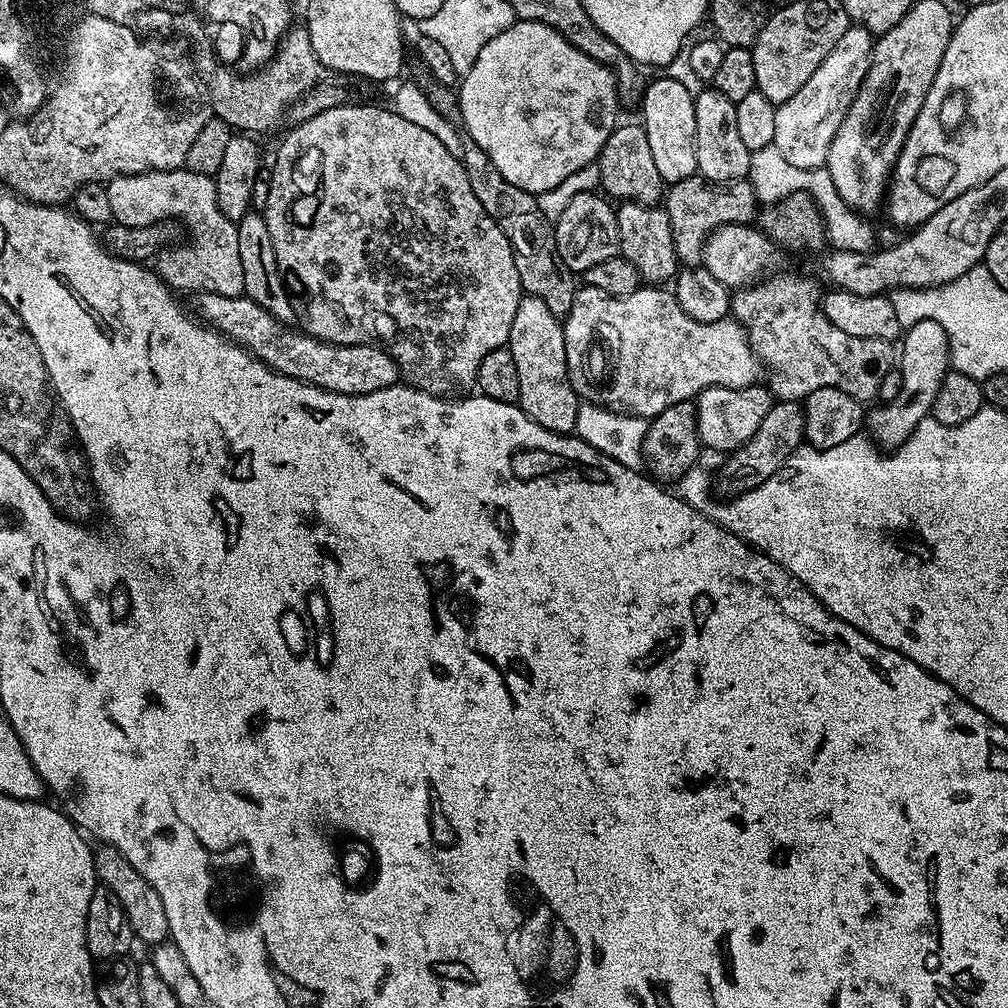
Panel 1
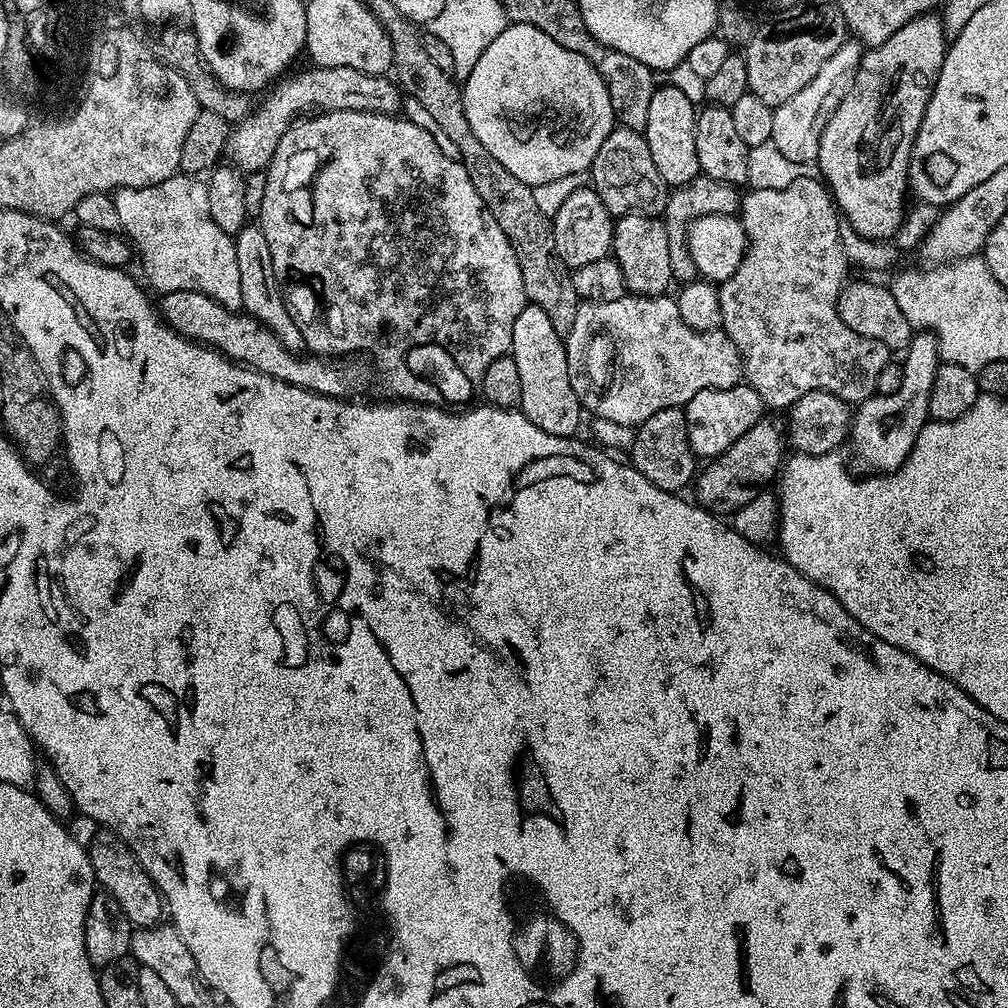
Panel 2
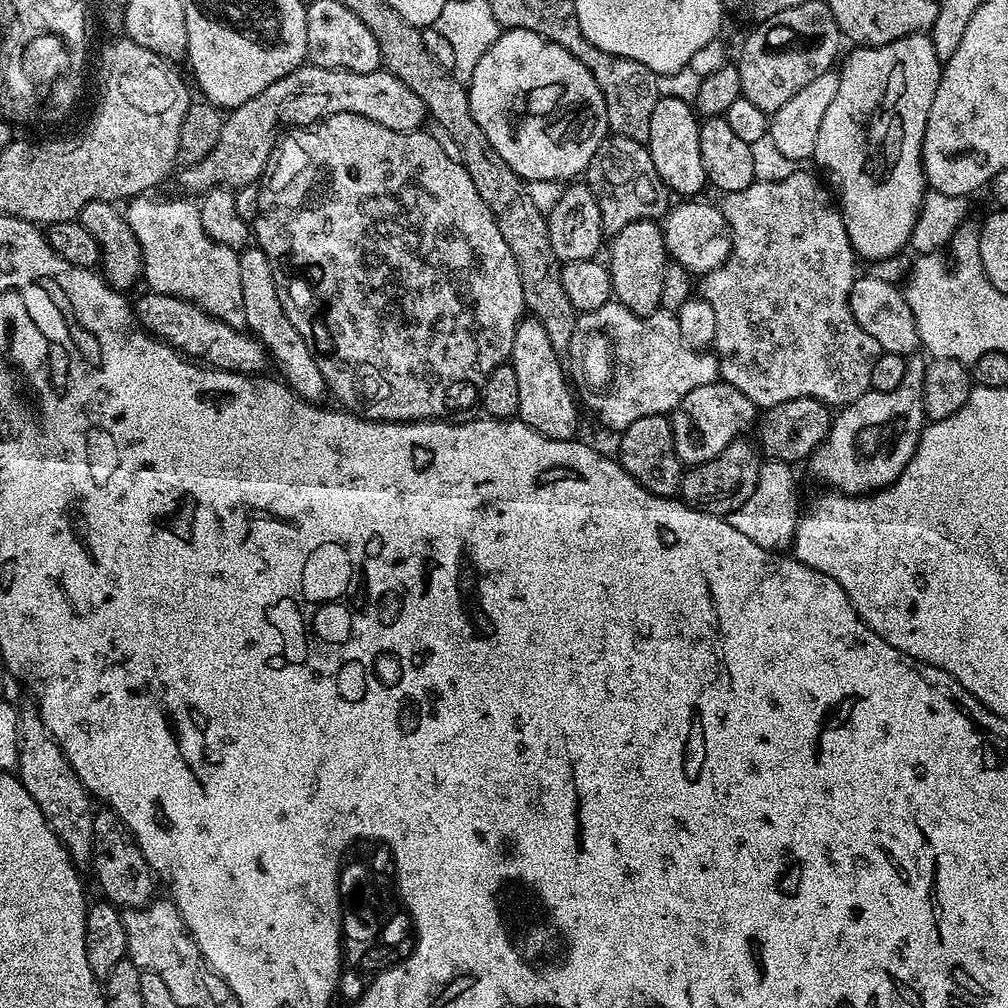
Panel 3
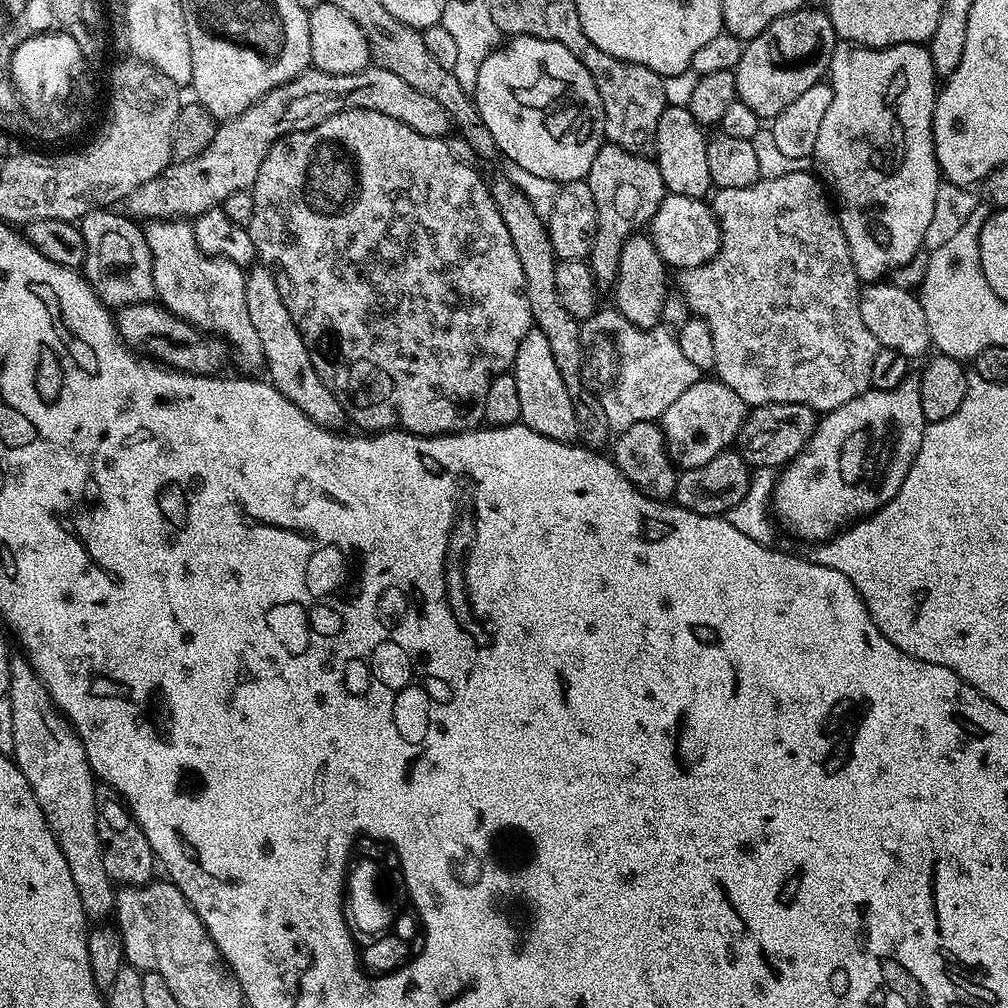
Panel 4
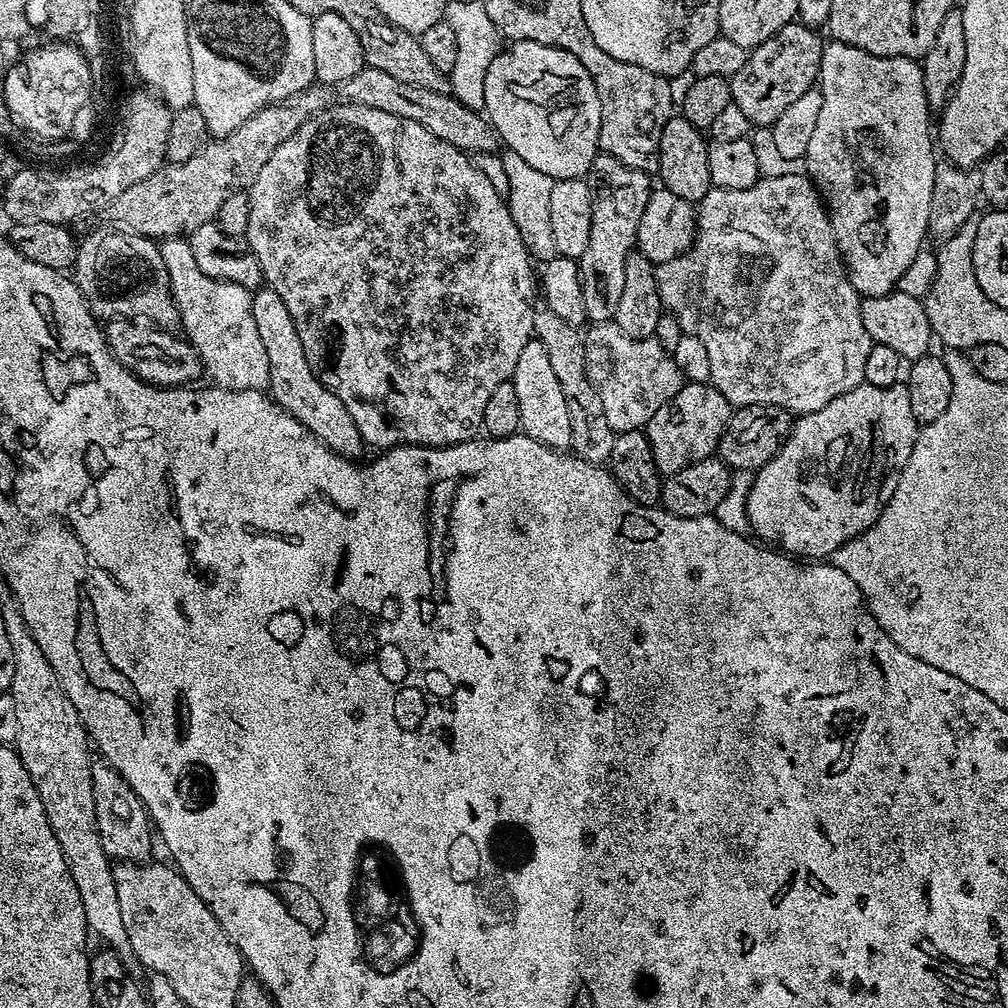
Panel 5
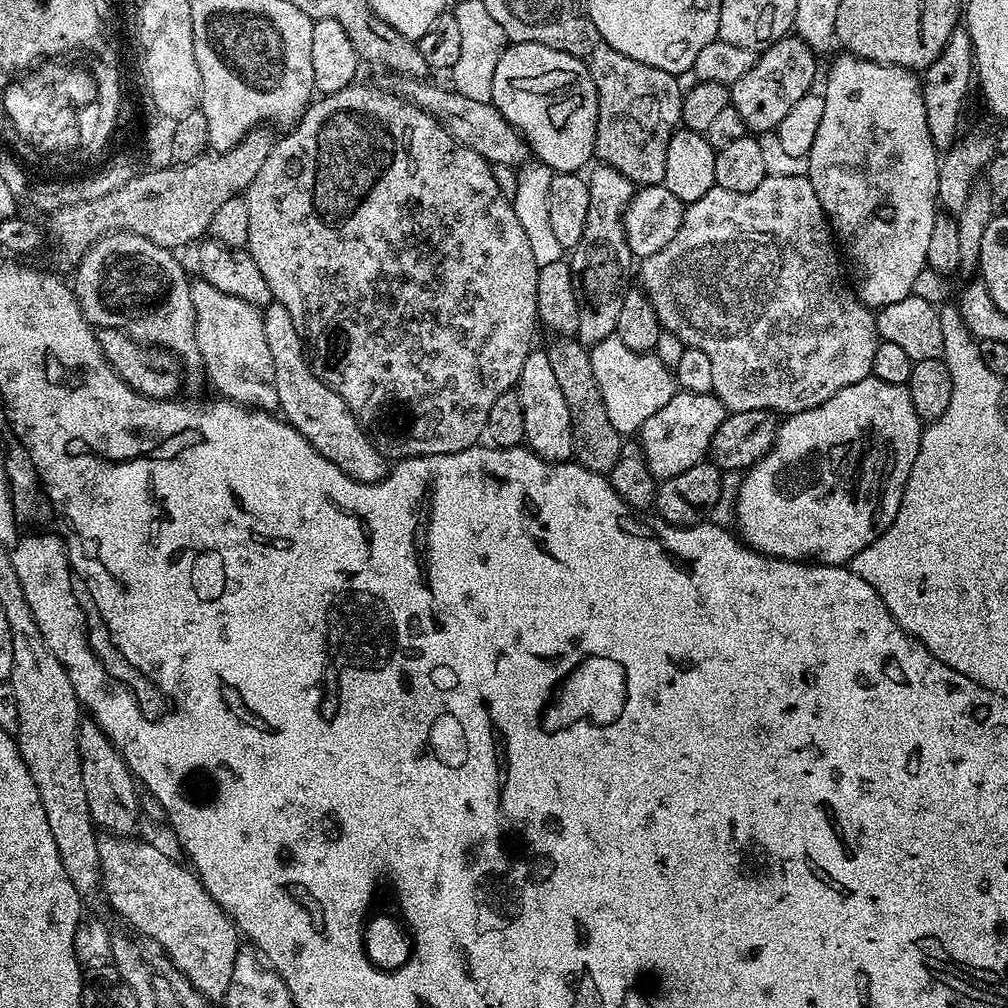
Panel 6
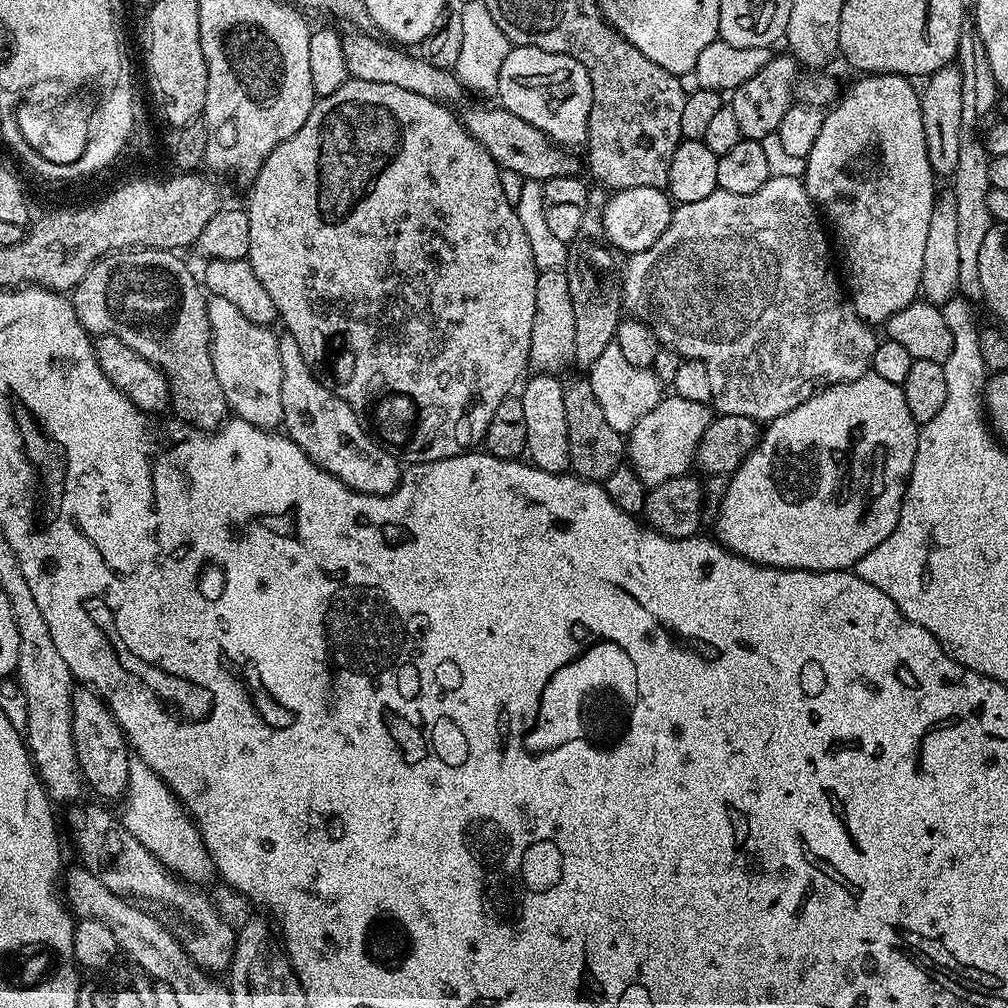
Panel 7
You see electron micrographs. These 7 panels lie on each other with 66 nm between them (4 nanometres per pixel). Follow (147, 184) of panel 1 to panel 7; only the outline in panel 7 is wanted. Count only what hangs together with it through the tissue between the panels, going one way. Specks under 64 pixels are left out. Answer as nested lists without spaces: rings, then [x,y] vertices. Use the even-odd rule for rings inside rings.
[[[211,295],[207,318],[212,328],[212,361],[218,384],[237,419],[259,428],[277,429],[282,423],[282,362],[279,339],[265,325],[250,322],[238,306]]]

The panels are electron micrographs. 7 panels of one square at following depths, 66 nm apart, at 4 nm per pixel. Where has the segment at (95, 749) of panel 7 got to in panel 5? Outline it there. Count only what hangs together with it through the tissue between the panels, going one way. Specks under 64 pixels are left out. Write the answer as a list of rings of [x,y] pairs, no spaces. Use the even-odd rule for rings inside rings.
[[[93,763],[92,786],[94,788],[94,814],[98,826],[98,838],[102,838],[102,850],[106,850],[109,861],[143,864],[149,859],[154,844],[154,829],[152,821],[144,804],[130,790],[126,778],[118,774],[111,764]]]

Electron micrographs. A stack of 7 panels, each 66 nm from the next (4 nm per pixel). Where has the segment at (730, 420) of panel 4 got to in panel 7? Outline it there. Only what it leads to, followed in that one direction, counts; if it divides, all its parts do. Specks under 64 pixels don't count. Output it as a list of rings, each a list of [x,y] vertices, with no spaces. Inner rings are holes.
[[[668,394],[661,399],[650,414],[638,418],[632,431],[626,436],[626,460],[642,478],[645,486],[661,484],[670,478],[685,475],[693,467],[698,450],[698,442],[702,442],[702,434],[706,434],[706,426],[714,419],[714,412],[708,404],[689,402],[686,398]]]

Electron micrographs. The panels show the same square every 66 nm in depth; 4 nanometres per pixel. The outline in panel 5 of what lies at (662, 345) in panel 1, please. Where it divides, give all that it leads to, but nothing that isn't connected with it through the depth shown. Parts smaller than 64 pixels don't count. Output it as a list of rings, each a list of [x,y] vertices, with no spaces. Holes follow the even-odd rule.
[[[615,322],[592,324],[584,336],[588,377],[602,398],[606,422],[617,432],[643,429],[686,383],[676,357],[655,338],[630,338]]]

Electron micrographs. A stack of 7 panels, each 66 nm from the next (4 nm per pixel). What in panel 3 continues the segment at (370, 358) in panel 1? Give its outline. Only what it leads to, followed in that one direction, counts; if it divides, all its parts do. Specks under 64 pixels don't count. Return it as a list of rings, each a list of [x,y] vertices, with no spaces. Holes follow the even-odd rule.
[[[151,290],[145,293],[145,296],[134,300],[134,311],[141,328],[163,344],[175,348],[180,355],[188,357],[189,361],[203,362],[205,365],[227,372],[264,374],[269,371],[268,350],[255,336],[212,317],[199,305],[192,304],[188,300],[170,294],[158,294]]]

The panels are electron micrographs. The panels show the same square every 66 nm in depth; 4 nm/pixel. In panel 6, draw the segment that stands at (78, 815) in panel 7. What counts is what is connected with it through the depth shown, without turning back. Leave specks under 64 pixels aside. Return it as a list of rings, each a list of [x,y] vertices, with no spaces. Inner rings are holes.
[[[111,834],[97,839],[102,892],[108,895],[113,910],[129,924],[127,927],[133,933],[141,932],[146,939],[153,940],[172,959],[169,960],[171,967],[187,976],[191,984],[203,994],[205,1001],[223,1001],[234,974],[234,958],[242,947],[236,925],[214,902],[214,898],[210,898],[206,886],[202,886],[199,876],[191,867],[183,868],[179,859],[162,854],[155,843],[148,841],[147,844],[144,840],[136,839]]]

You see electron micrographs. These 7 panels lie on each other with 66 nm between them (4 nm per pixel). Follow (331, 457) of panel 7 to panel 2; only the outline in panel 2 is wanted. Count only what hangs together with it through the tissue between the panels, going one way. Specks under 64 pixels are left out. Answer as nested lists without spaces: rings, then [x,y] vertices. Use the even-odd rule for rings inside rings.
[[[245,226],[241,232],[235,233],[236,257],[238,258],[238,278],[242,282],[241,309],[255,320],[261,320],[271,332],[280,339],[282,346],[291,352],[299,353],[304,348],[302,330],[294,326],[294,318],[290,318],[290,310],[280,293],[280,283],[274,274],[274,262],[270,262],[270,246],[266,242],[266,234],[262,234],[259,226]]]

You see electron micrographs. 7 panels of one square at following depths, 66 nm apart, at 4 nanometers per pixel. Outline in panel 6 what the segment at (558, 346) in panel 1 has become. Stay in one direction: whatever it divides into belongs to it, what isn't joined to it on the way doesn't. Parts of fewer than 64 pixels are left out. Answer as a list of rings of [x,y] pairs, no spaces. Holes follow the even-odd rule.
[[[534,350],[526,358],[526,366],[522,366],[518,395],[522,402],[522,418],[524,419],[524,444],[532,449],[536,456],[549,460],[551,464],[563,464],[573,459],[572,427],[570,426],[570,406],[566,406],[566,398],[562,398],[562,390],[550,367],[547,351]]]

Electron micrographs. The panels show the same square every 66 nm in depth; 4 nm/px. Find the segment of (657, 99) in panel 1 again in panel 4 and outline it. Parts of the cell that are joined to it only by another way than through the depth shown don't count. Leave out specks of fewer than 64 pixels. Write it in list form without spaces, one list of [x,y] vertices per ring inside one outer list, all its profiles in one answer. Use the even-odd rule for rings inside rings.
[[[669,106],[665,108],[662,118],[658,120],[654,159],[662,174],[665,189],[671,195],[699,200],[707,197],[713,191],[714,185],[710,178],[710,165],[706,159],[707,145],[708,136],[705,129],[690,114],[688,107],[675,108],[675,106]]]

